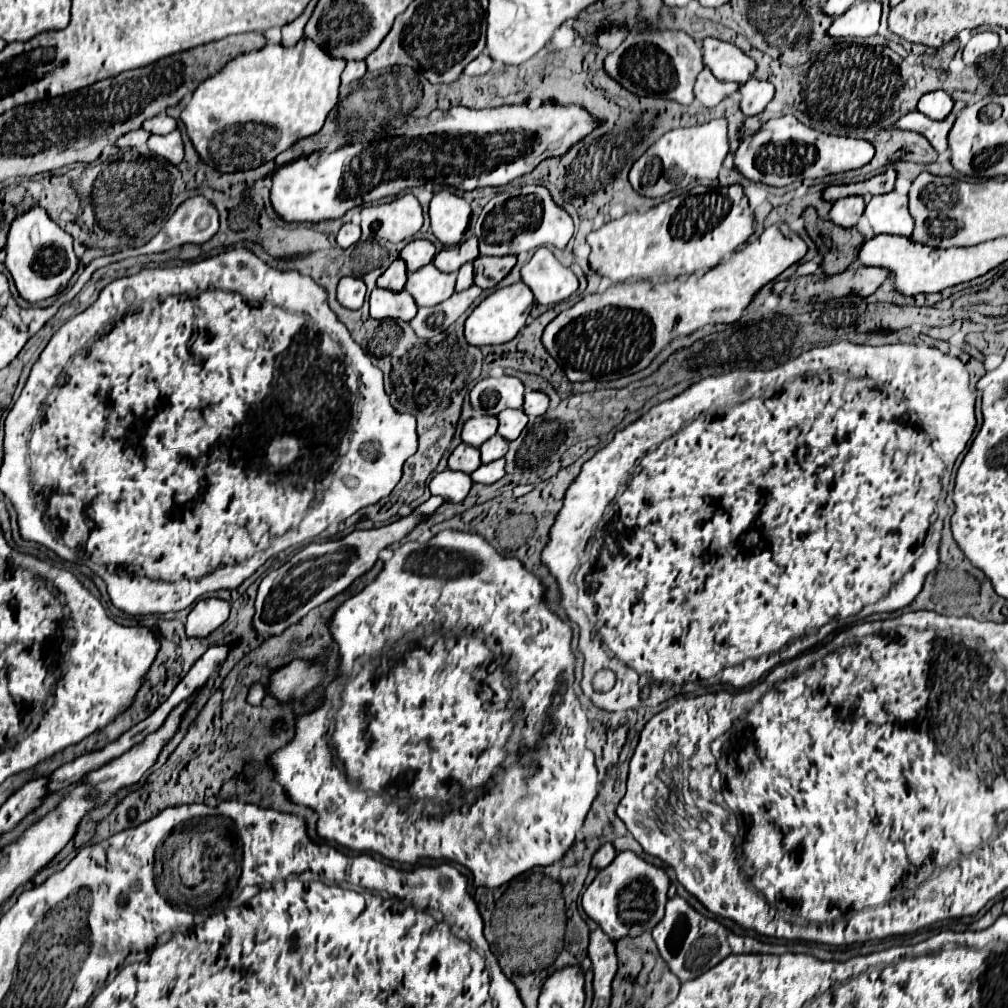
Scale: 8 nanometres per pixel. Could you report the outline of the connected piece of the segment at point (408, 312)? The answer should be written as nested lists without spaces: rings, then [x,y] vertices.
[[[374,288],[370,294],[372,318],[400,318],[408,322],[416,316],[416,310],[416,302],[406,290],[390,292],[384,288]]]

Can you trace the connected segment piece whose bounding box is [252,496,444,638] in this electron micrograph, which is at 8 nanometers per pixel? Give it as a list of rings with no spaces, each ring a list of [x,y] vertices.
[[[430,496],[430,500],[426,500],[422,506],[418,506],[412,514],[408,514],[388,526],[372,528],[372,530],[354,530],[354,532],[346,534],[344,538],[328,540],[322,544],[312,542],[306,548],[302,548],[284,566],[280,566],[278,570],[272,570],[260,582],[258,596],[254,602],[256,614],[252,618],[252,626],[254,626],[256,634],[266,636],[266,638],[278,636],[292,624],[300,622],[312,608],[316,608],[316,606],[328,602],[330,598],[334,598],[336,594],[344,592],[358,576],[362,576],[364,572],[368,572],[374,566],[380,550],[384,550],[392,542],[400,542],[422,518],[430,516],[442,502],[444,502],[444,498]]]

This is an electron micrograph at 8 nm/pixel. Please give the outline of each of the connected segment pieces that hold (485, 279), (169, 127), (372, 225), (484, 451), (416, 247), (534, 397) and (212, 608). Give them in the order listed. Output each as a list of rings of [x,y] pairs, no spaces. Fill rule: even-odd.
[[[478,256],[474,260],[474,282],[482,290],[494,288],[516,264],[516,256]]]
[[[158,114],[158,116],[154,116],[154,118],[150,118],[150,120],[146,120],[146,122],[142,124],[142,128],[144,128],[146,132],[158,134],[158,136],[170,134],[172,130],[176,130],[176,126],[178,126],[178,122],[176,122],[174,118],[170,118],[170,116],[166,116],[166,114]]]
[[[410,192],[388,204],[366,206],[360,216],[364,238],[374,236],[388,242],[402,242],[404,238],[414,236],[422,226],[420,202]]]
[[[494,434],[494,438],[486,440],[482,446],[480,446],[480,454],[482,454],[482,464],[490,464],[498,458],[502,458],[508,450],[508,442],[500,436],[500,434]]]
[[[412,240],[400,252],[400,258],[406,262],[408,272],[416,272],[416,270],[424,268],[426,264],[430,264],[434,260],[434,254],[436,254],[436,248],[434,248],[432,242],[428,242],[428,240]]]
[[[526,392],[524,412],[528,418],[538,418],[548,410],[548,396],[542,392]]]
[[[220,598],[200,600],[188,614],[186,634],[198,636],[198,638],[208,636],[228,618],[228,612],[230,612],[230,604],[226,600],[220,600]]]

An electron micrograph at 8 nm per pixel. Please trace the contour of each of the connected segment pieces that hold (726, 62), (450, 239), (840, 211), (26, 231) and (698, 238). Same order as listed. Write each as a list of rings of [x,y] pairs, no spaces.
[[[716,38],[704,40],[704,64],[720,82],[746,84],[756,72],[756,62],[738,46]]]
[[[446,190],[434,194],[430,202],[432,234],[444,246],[458,244],[468,228],[468,214],[470,214],[470,206],[464,198],[450,194]]]
[[[848,196],[848,198],[834,202],[834,206],[830,210],[830,220],[838,222],[838,226],[852,228],[852,226],[856,226],[862,212],[864,212],[864,198],[862,196]]]
[[[34,208],[12,222],[6,244],[6,268],[14,278],[18,294],[26,302],[40,302],[56,296],[68,286],[70,278],[78,270],[72,236],[66,234],[56,222],[52,222],[46,210]]]
[[[740,184],[732,186],[696,186],[686,194],[674,196],[646,214],[626,214],[620,220],[612,220],[600,228],[602,238],[592,238],[588,234],[586,242],[590,244],[590,266],[600,276],[610,278],[612,282],[624,282],[628,278],[652,278],[652,276],[690,276],[704,268],[714,268],[724,254],[734,252],[754,234],[754,216],[748,206],[748,198]]]

